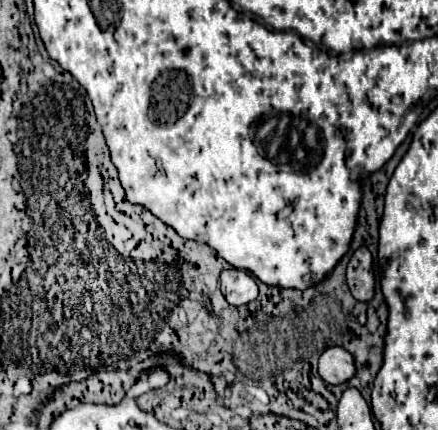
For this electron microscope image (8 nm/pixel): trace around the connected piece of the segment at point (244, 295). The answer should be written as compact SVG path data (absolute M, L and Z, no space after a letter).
M227 269L220 274L220 289L231 305L247 305L257 299L255 279L241 269Z

